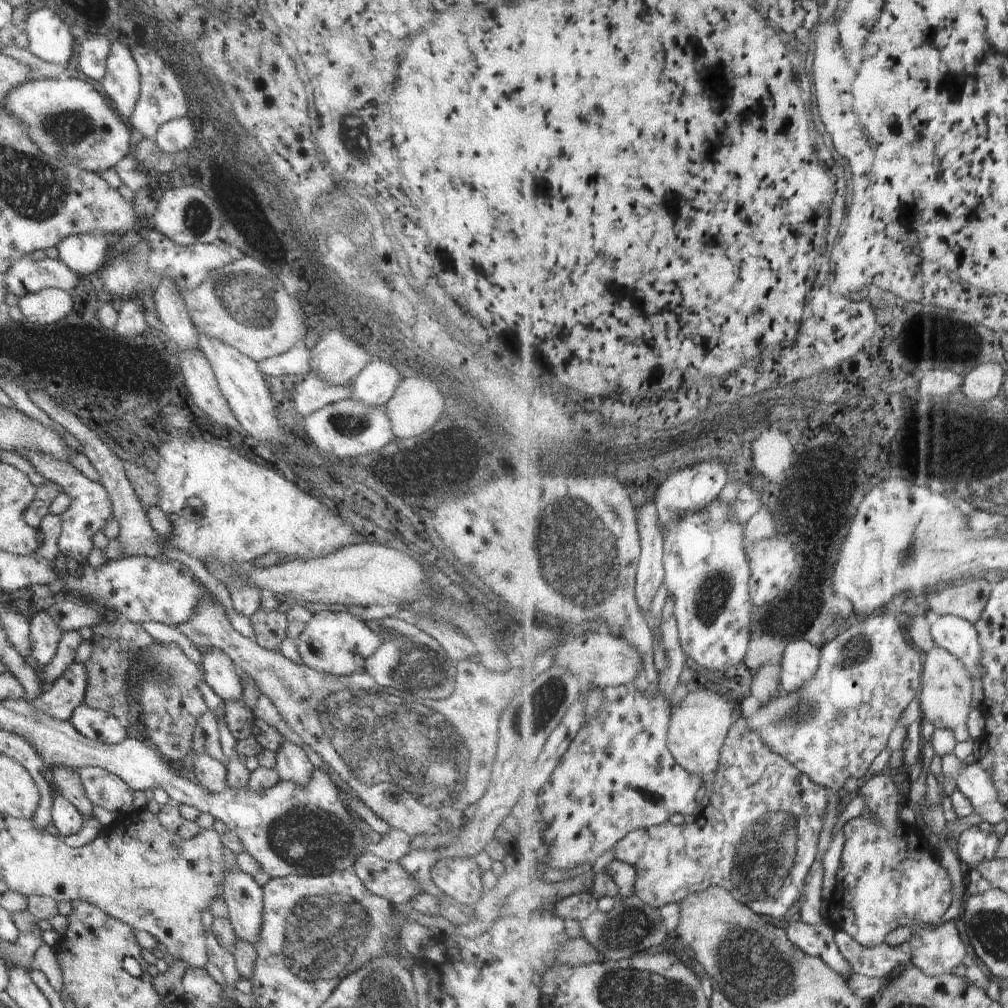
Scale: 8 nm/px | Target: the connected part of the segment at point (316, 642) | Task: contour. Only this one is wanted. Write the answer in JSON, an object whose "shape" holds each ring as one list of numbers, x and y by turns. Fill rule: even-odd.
{"shape":[[320,611,312,615,299,634,296,646,302,661,310,668,332,676,347,676,363,669,367,660,383,646,384,638,370,628,369,623,347,611]]}

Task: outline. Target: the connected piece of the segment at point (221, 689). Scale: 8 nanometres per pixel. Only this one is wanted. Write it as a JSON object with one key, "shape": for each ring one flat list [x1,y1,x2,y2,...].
{"shape":[[208,647,203,656,203,682,206,682,224,702,243,698,239,669,234,665,230,656,215,647]]}

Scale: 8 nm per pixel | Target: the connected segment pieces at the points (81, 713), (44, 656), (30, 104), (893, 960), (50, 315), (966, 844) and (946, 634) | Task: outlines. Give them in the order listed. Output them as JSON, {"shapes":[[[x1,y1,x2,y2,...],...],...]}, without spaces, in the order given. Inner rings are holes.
{"shapes":[[[84,703,72,712,72,727,86,738,106,745,116,745,127,738,127,728,114,714,89,708]],[[38,611,29,621,30,646,32,658,41,668,48,666,57,652,58,642,62,637,61,630,48,611]],[[67,75,48,79,40,76,31,77,18,88,10,90,8,96,4,96,2,106,8,110,8,114,14,114,22,122,24,132,36,142,36,148,46,156,68,159,79,167,96,173,114,169,124,156,129,155,131,135,129,123,118,118,118,114,107,104,107,100,104,100,87,80,82,81]],[[842,930,837,931,837,941,844,956,852,963,854,972,866,977,888,978,900,966,914,964,912,942,898,946,882,943,867,947]],[[52,287,26,293,17,303,26,320,37,325,48,325,62,320,72,310,72,304,74,302,69,293]],[[984,821,978,826,972,826,967,829,963,834,959,836,959,842,956,844,956,851,959,853,962,861,966,862,969,866,974,864,981,864,985,861,994,861,994,856,998,852,998,848,1004,836,1000,839,1000,836,996,833,994,824]],[[956,615,933,617,930,631,936,645,962,659,972,678,984,680,984,646,978,629,969,620]]]}

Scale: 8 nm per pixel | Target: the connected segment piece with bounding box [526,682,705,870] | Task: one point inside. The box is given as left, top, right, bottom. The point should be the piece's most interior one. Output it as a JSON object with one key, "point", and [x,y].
{"point":[619,775]}

